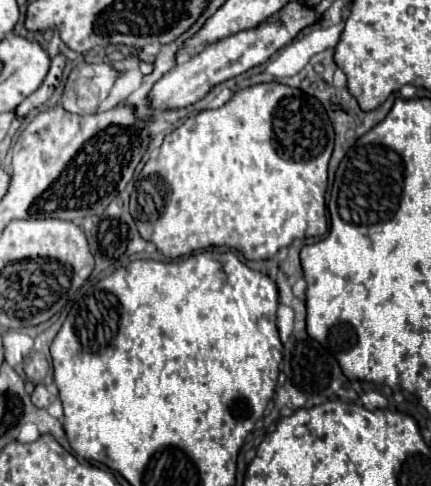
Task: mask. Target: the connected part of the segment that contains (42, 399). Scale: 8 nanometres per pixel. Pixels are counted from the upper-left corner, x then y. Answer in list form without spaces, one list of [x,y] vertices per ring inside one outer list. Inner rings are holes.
[[[37,385],[37,387],[35,387],[35,391],[33,391],[33,395],[31,395],[31,401],[33,401],[33,405],[39,407],[39,409],[47,409],[47,407],[49,407],[51,395],[49,395],[49,391],[45,389],[45,385]]]

